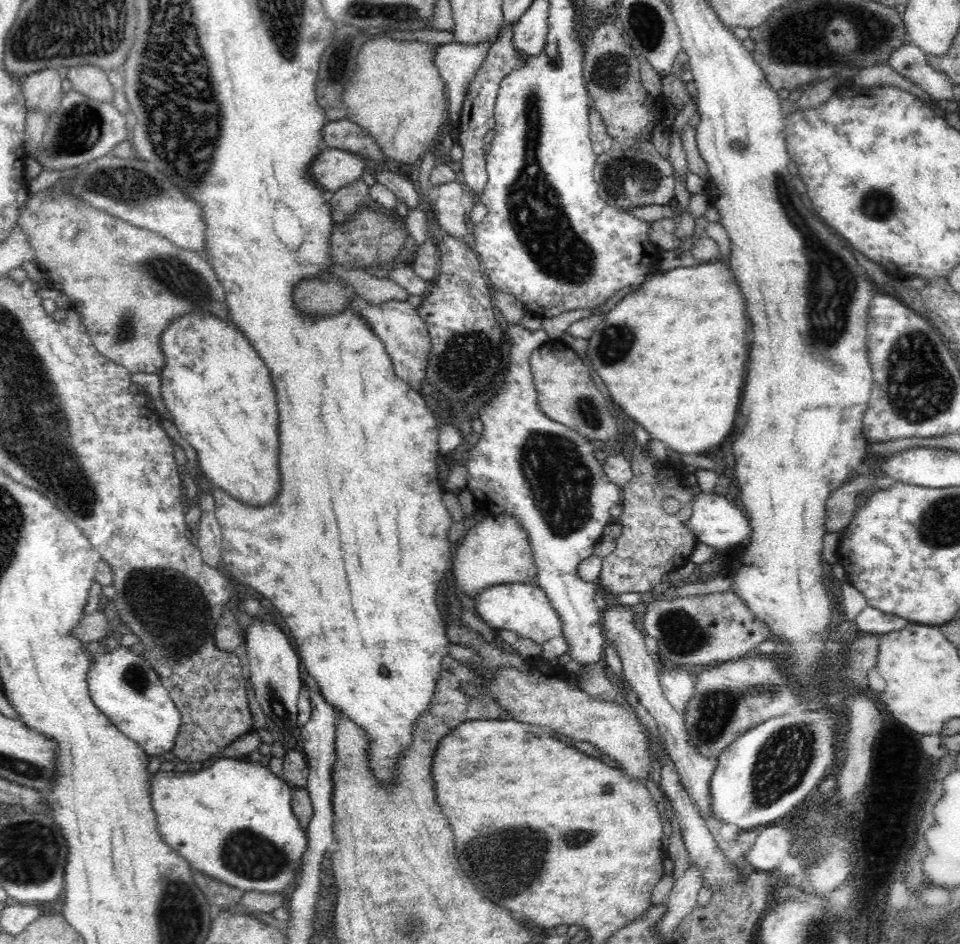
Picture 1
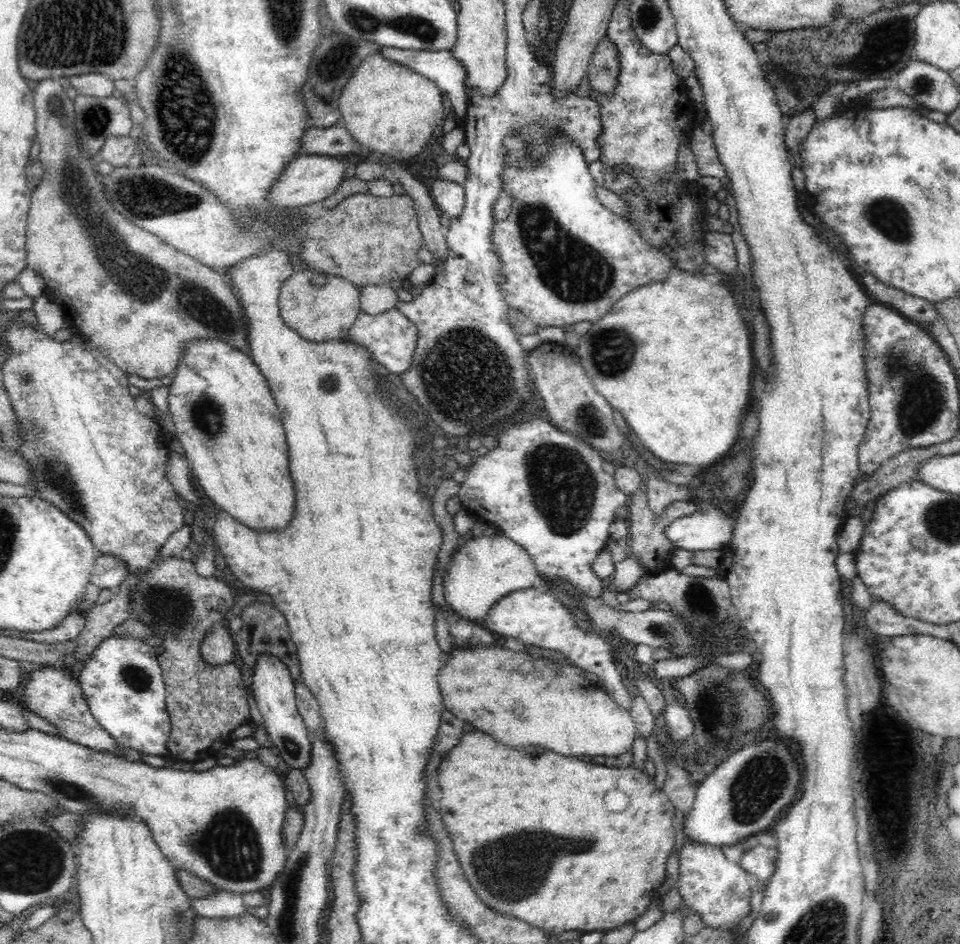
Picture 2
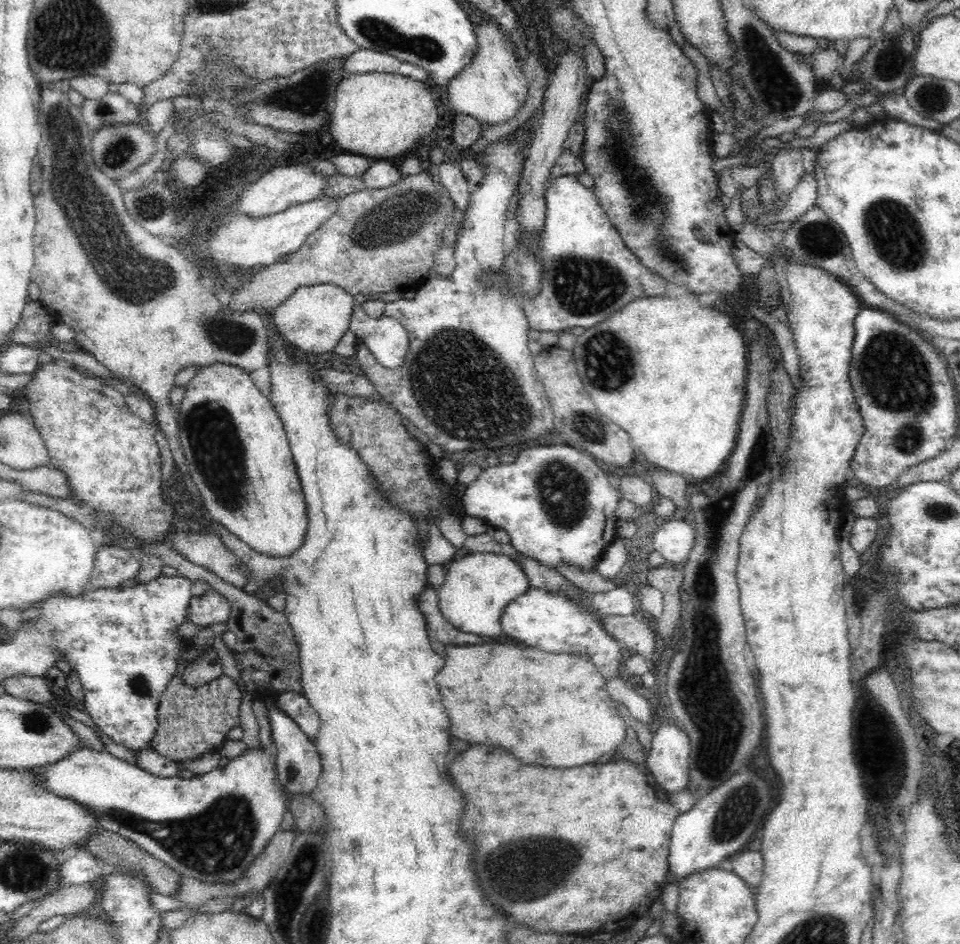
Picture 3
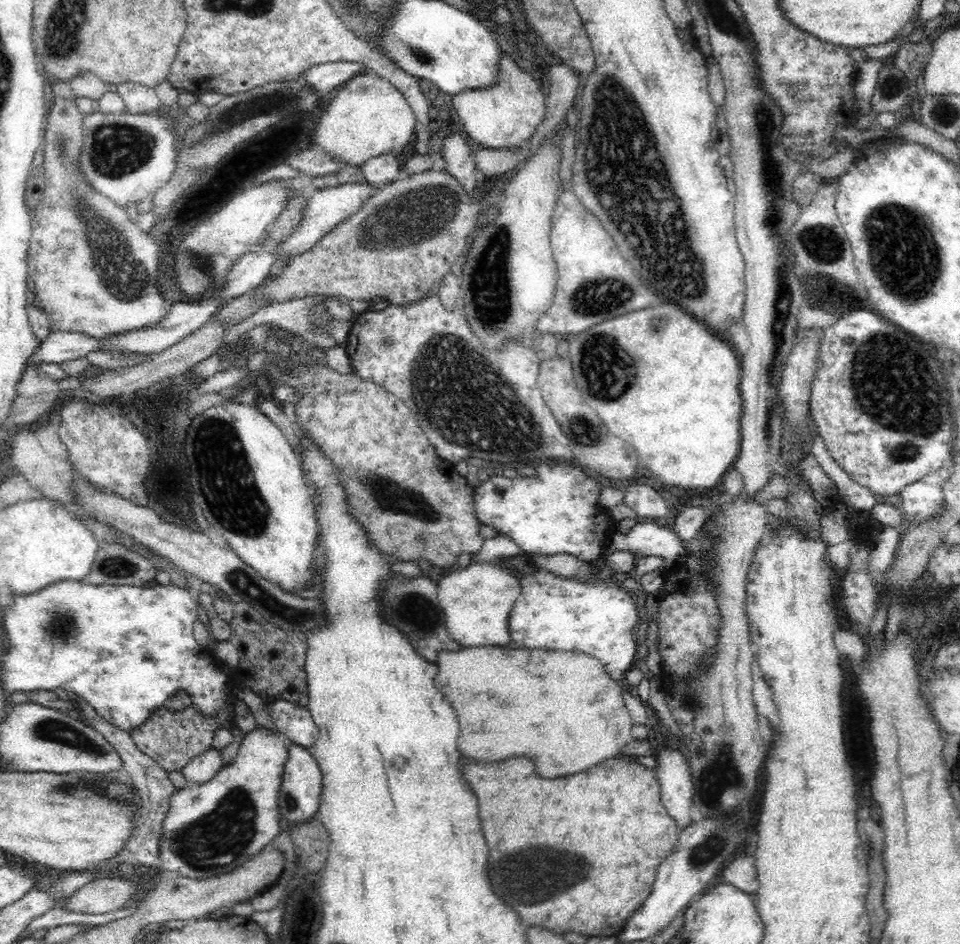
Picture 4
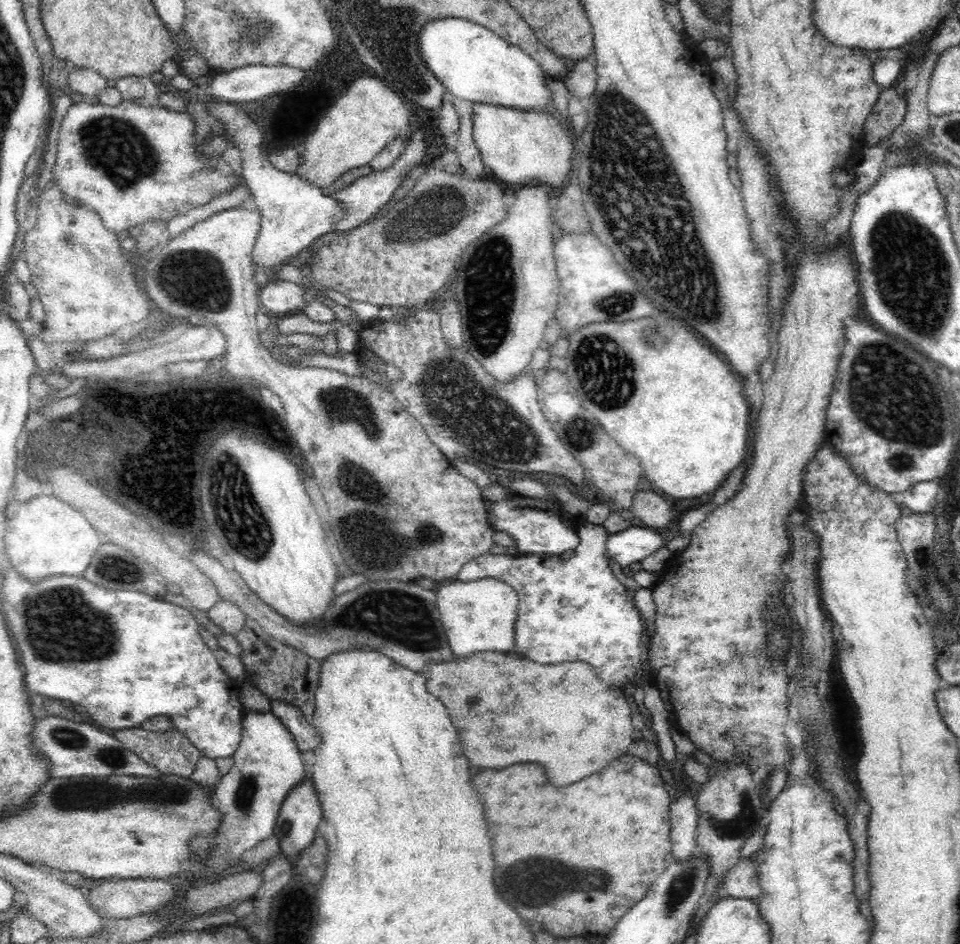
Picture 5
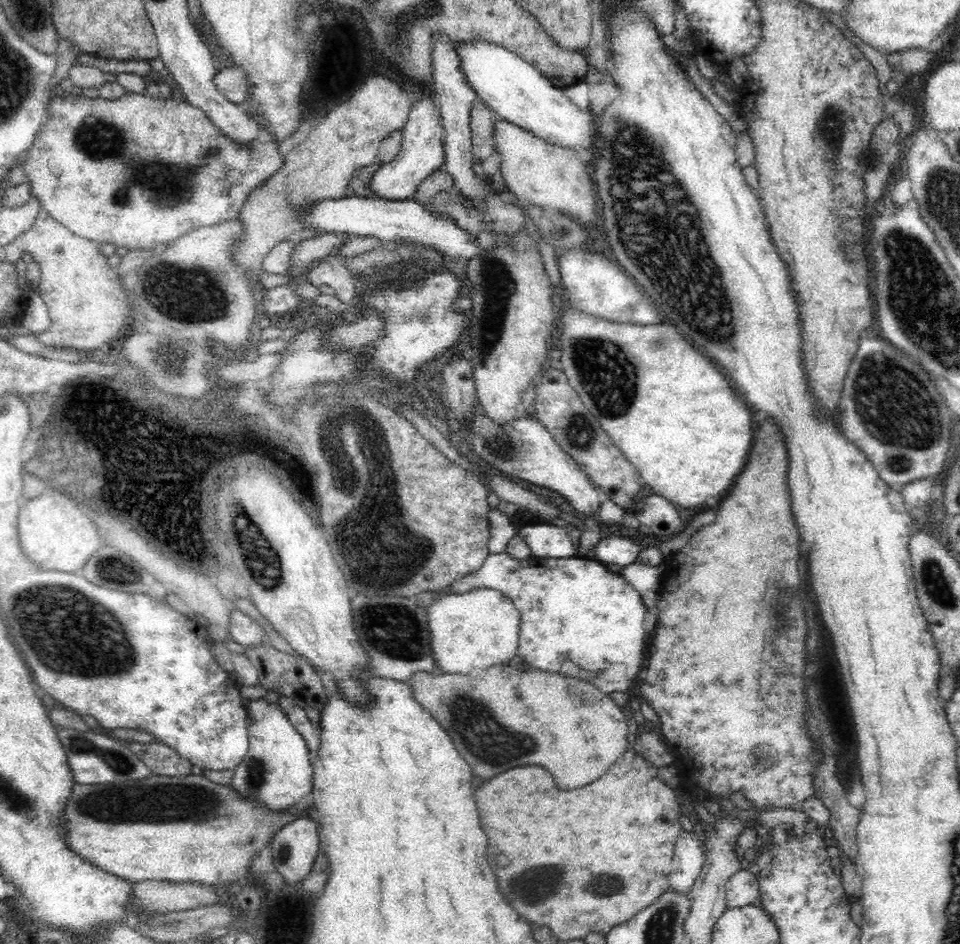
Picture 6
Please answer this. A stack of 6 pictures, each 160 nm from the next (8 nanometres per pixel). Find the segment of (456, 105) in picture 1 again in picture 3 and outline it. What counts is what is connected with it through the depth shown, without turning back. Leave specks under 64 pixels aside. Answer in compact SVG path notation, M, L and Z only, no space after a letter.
M360 48L357 51L356 54L344 58L344 64L342 64L344 77L353 74L390 73L413 78L417 81L430 80L428 73L420 67L413 67L412 64L402 63L392 56L378 54L371 50Z

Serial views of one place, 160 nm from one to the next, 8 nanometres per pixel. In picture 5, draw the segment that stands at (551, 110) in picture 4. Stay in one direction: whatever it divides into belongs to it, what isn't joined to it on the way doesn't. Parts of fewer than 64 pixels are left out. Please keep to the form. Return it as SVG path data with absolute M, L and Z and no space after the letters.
M592 48L590 51L591 54L586 59L580 60L578 64L571 68L571 71L562 78L562 82L567 87L567 90L583 101L586 101L587 98L595 94L597 85L595 49Z

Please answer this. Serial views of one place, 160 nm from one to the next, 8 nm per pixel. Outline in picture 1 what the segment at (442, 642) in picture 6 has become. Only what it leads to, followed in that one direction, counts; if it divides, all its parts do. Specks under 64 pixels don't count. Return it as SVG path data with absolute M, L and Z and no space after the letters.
M494 514L475 525L454 547L452 574L460 594L475 601L484 589L491 586L510 583L536 584L537 568L528 541L527 533L508 514Z

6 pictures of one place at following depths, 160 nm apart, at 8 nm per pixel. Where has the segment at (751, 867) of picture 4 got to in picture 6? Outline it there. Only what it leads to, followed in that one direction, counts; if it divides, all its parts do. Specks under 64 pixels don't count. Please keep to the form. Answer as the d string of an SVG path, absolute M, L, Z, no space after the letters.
M741 868L736 874L732 875L725 884L727 910L742 908L759 904L759 883L757 878Z

